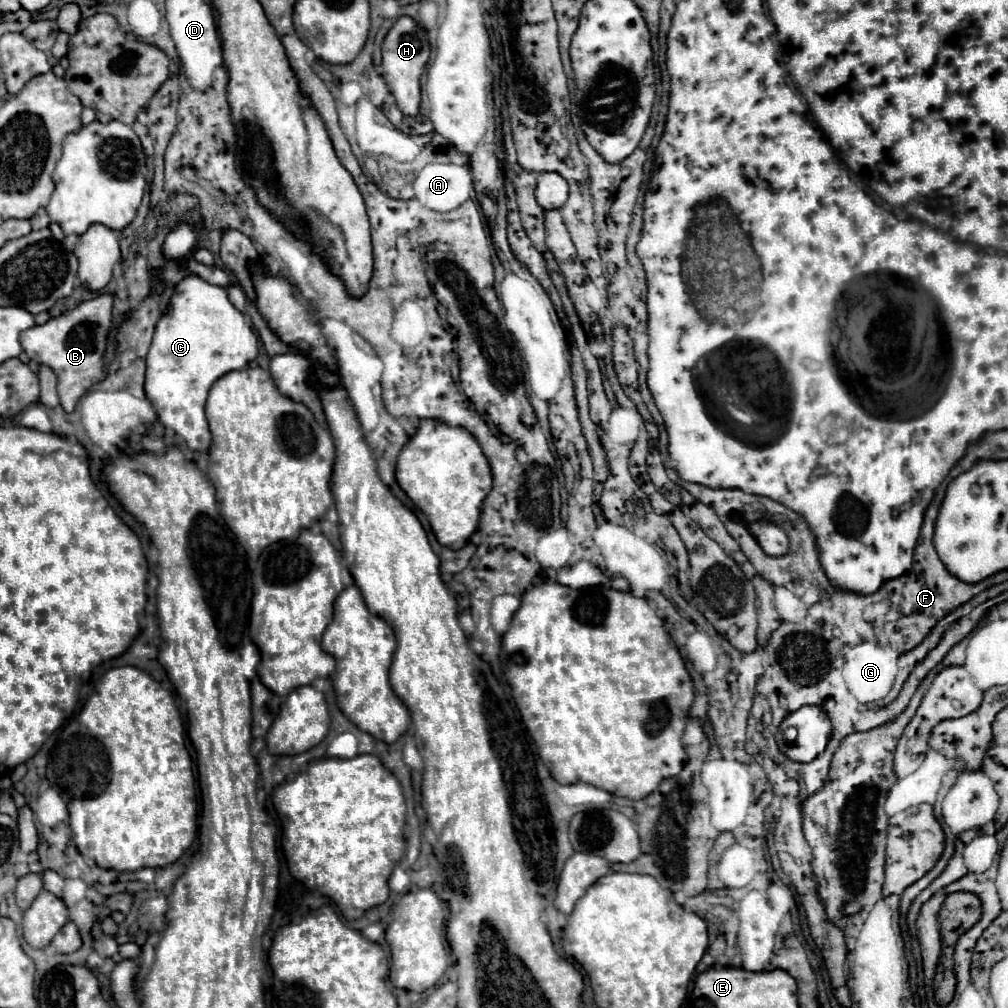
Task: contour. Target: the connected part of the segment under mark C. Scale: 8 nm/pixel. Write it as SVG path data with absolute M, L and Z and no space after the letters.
M187 275L175 287L175 293L169 301L167 313L159 319L153 335L153 343L147 355L147 375L145 375L145 393L147 399L153 403L157 417L167 429L173 429L181 435L189 449L193 451L207 451L211 443L211 433L205 417L205 401L211 385L225 373L233 369L245 369L259 353L257 335L253 333L251 325L245 323L245 315L235 309L229 301L227 291L223 287L211 285L197 275Z

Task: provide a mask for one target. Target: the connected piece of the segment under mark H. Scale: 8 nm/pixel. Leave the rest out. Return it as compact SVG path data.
M399 17L395 25L389 29L381 51L383 51L383 79L387 81L387 87L397 101L397 107L405 115L417 115L421 101L419 79L423 67L429 61L429 43L423 35L423 29L411 17Z

